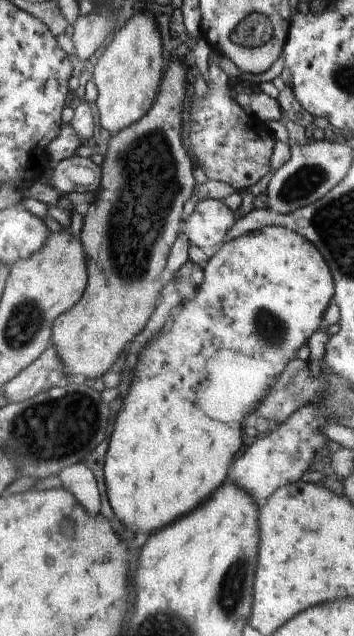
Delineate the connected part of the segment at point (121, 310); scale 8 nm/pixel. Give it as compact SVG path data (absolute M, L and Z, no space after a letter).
M172 58L163 68L158 96L148 112L138 122L110 136L104 162L101 164L102 178L94 200L84 208L86 216L79 237L86 258L87 285L80 300L53 322L51 346L56 348L64 372L69 379L83 379L93 383L102 377L120 352L140 334L150 320L161 294L160 274L166 266L170 249L182 229L182 209L194 194L192 175L193 162L186 154L182 140L183 101L186 95L188 68Z

